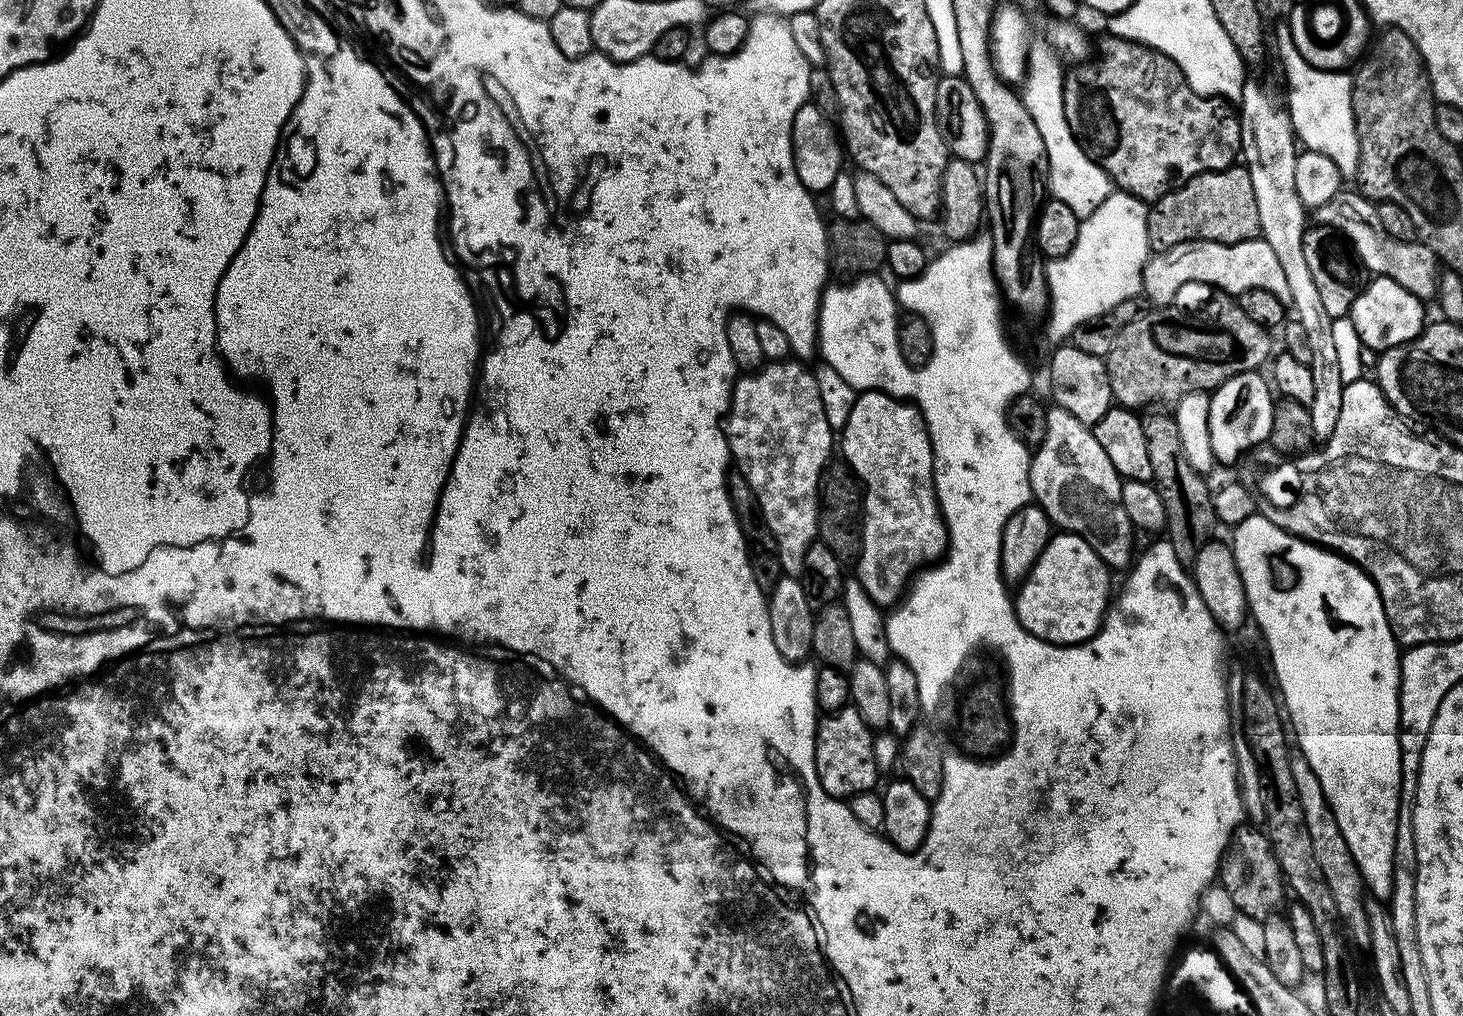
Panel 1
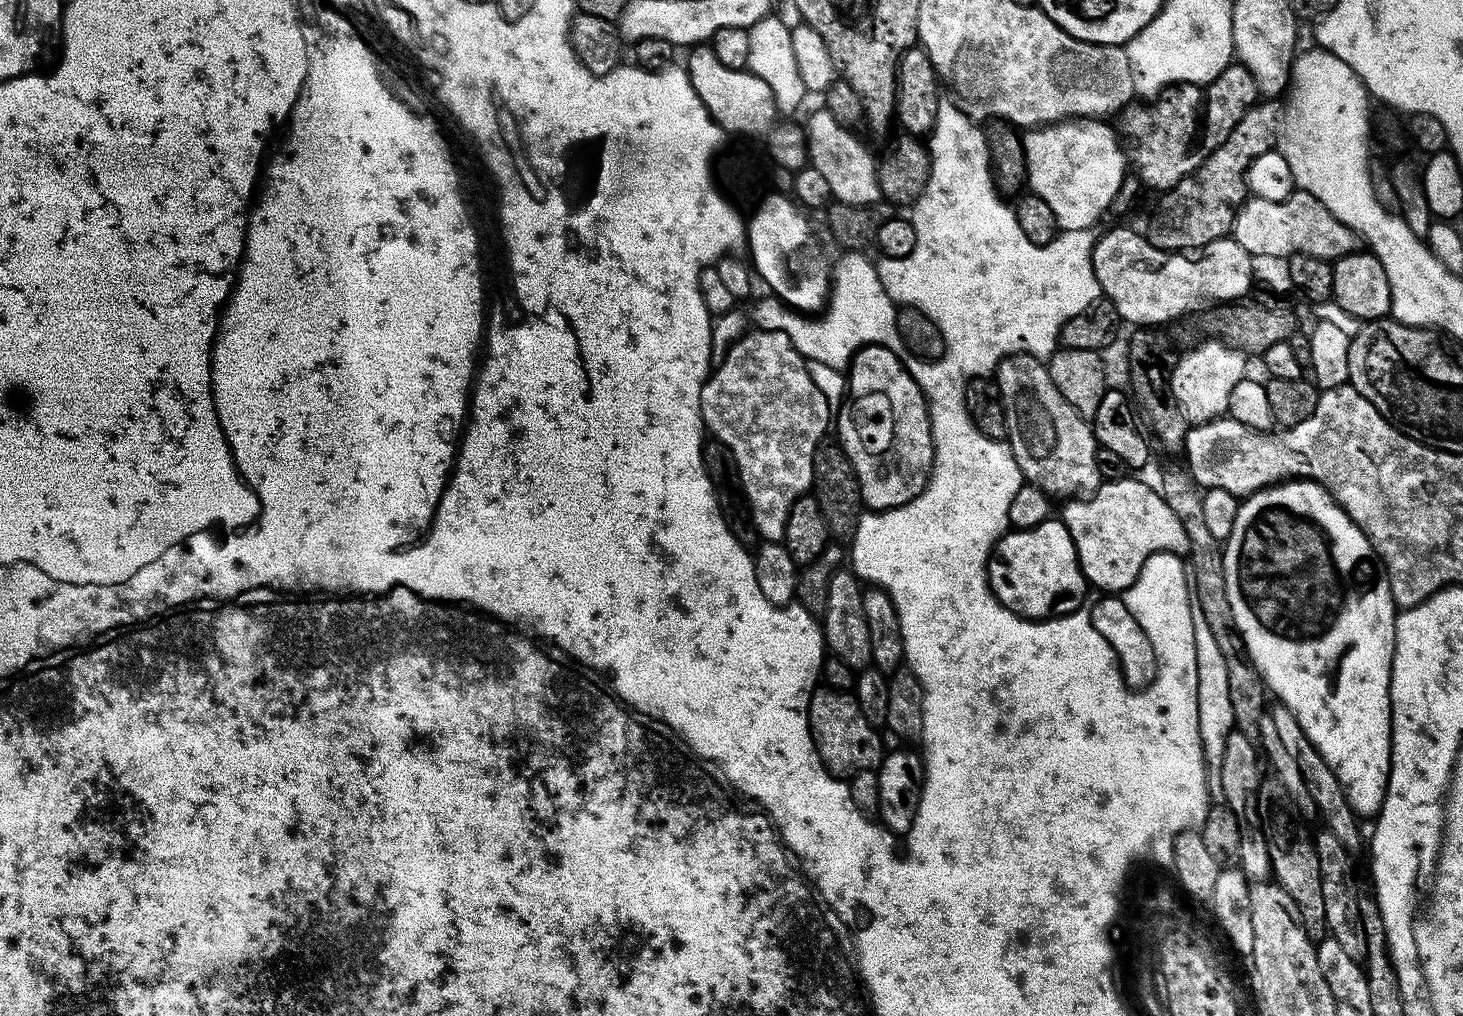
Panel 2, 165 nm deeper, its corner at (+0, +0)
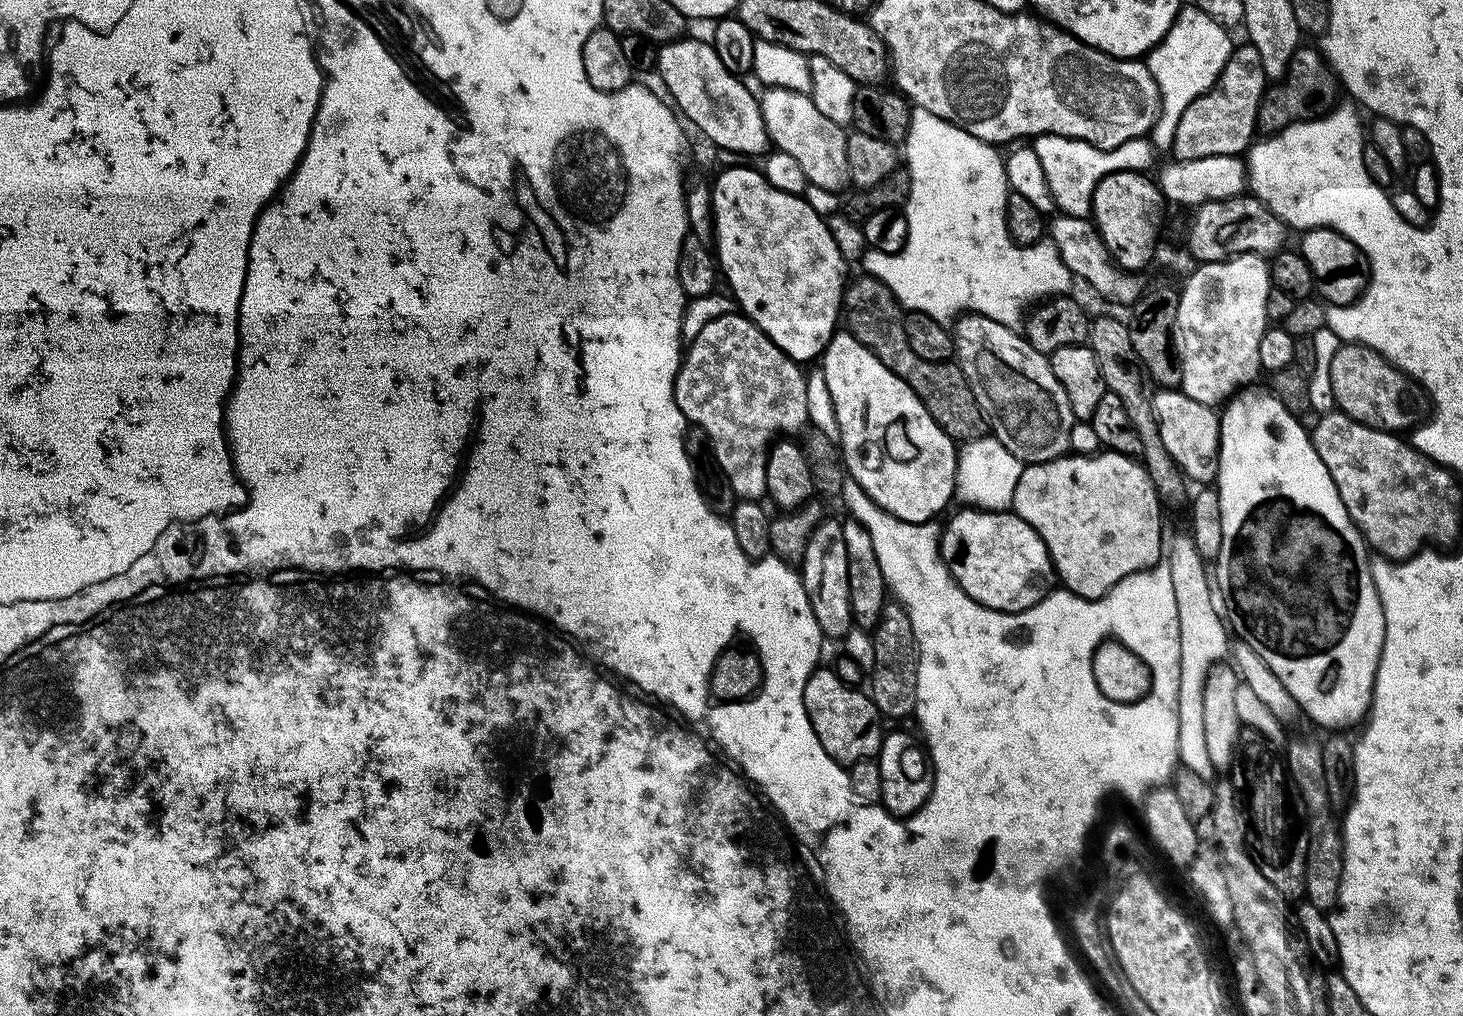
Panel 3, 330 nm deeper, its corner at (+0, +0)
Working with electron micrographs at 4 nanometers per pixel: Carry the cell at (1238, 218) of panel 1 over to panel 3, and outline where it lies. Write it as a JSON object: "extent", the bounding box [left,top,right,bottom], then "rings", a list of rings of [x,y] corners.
{"extent":[1256,46,1342,134],"rings":[[[1301,46],[1297,48],[1288,64],[1287,76],[1273,83],[1265,91],[1256,119],[1259,131],[1264,134],[1275,134],[1299,121],[1323,116],[1332,111],[1338,100],[1336,95],[1341,95],[1341,92],[1342,85],[1325,60],[1323,51],[1319,47]]]}

